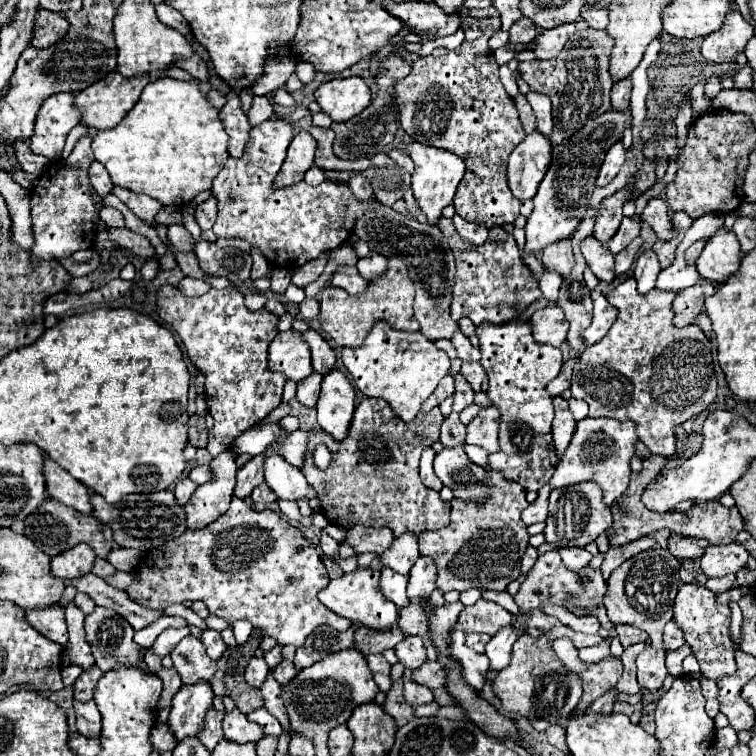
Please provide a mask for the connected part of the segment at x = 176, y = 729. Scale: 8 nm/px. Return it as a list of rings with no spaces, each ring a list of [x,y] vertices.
[[[196,683],[196,685],[182,685],[182,689],[174,695],[172,711],[170,711],[170,731],[180,743],[186,737],[198,737],[204,727],[206,709],[212,707],[212,687],[210,683]]]

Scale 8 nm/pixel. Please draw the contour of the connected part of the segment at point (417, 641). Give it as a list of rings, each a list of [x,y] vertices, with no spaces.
[[[406,637],[404,641],[400,641],[396,647],[396,657],[398,661],[408,669],[414,671],[416,667],[420,667],[426,661],[426,647],[422,645],[420,637]]]

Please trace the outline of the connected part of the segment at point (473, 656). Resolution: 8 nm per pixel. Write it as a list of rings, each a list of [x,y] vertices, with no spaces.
[[[456,627],[452,631],[452,655],[456,661],[462,663],[462,669],[464,669],[464,679],[468,679],[468,683],[476,689],[482,689],[484,683],[486,683],[486,673],[488,673],[488,659],[486,655],[480,655],[472,649],[466,647],[464,643],[464,631],[460,627]]]

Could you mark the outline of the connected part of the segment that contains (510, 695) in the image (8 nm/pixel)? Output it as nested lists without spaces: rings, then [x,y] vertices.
[[[520,635],[514,643],[512,661],[504,667],[492,683],[494,693],[502,701],[502,707],[512,715],[522,715],[530,721],[546,719],[550,723],[558,723],[558,719],[566,717],[576,709],[582,697],[582,679],[576,673],[570,673],[562,661],[556,657],[552,643],[546,635],[542,641],[530,635]]]

